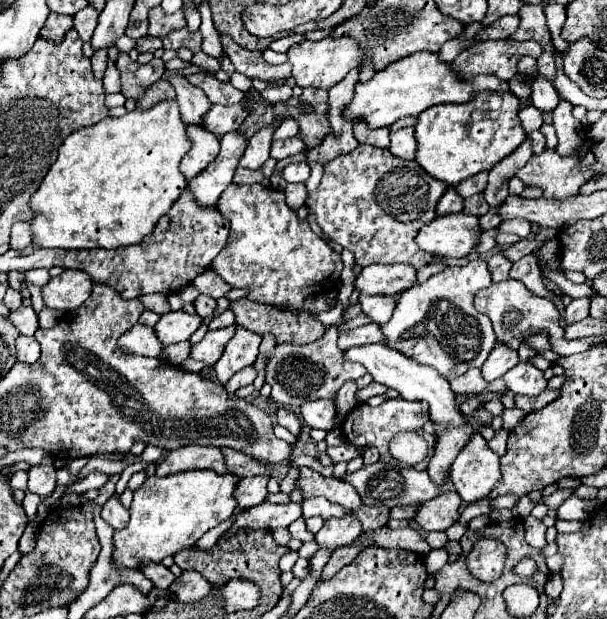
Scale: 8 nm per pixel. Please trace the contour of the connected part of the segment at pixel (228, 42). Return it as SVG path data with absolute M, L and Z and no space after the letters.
M220 34L222 40L222 48L228 54L230 62L234 64L236 72L248 76L248 78L258 78L258 80L278 80L278 78L290 78L292 76L292 66L290 64L280 64L280 66L272 66L266 64L262 58L262 52L254 50L244 50L238 44L234 44L234 40L228 34Z

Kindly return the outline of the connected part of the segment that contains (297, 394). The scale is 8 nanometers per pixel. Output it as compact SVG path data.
M328 326L324 336L312 344L276 344L276 348L266 354L266 382L272 386L270 398L278 404L292 406L298 410L304 402L316 398L334 398L346 380L358 380L366 374L366 368L356 362L342 360L340 348L336 346L339 330Z

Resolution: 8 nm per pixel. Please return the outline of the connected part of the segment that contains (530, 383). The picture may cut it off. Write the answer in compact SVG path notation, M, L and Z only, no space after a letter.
M520 362L510 372L506 372L504 382L510 392L524 396L538 396L548 386L548 380L542 376L542 370L528 362Z

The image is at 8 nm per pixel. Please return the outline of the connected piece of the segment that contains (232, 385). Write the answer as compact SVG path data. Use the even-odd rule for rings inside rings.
M254 366L242 368L240 372L236 372L236 374L230 378L230 382L228 382L228 386L226 386L228 394L232 396L232 394L234 394L238 388L252 384L252 382L254 382L254 378L256 378L256 370L254 370Z

